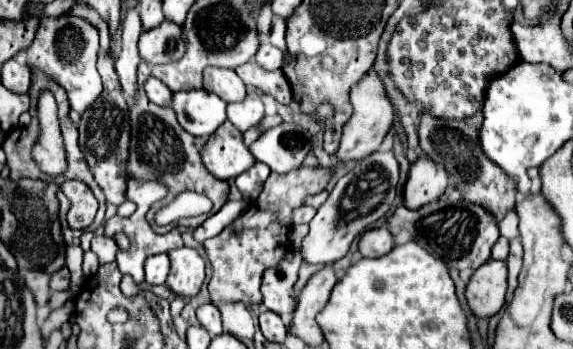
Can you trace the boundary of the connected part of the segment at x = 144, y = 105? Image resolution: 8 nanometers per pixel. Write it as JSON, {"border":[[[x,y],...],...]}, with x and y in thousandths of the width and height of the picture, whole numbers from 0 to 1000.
{"border":[[[248,178],[241,183],[241,281],[237,281],[234,304],[227,309],[227,447],[223,447],[223,464],[220,464],[220,499],[227,510],[234,510],[234,516],[248,516],[248,521],[272,516],[272,521],[290,527],[290,539],[293,539],[290,567],[279,573],[276,585],[269,585],[255,613],[258,642],[279,670],[293,665],[297,653],[307,653],[307,642],[297,642],[297,648],[272,648],[269,642],[269,613],[283,590],[290,590],[307,556],[314,556],[321,544],[339,544],[339,550],[360,556],[373,579],[370,610],[349,622],[321,625],[318,636],[311,636],[311,648],[335,648],[340,656],[342,648],[349,648],[361,625],[380,607],[394,585],[398,544],[401,544],[398,521],[373,510],[360,487],[360,476],[356,476],[356,464],[349,453],[349,430],[360,413],[360,401],[321,378],[321,367],[314,367],[314,355],[307,344],[307,321],[300,309],[279,309],[279,304],[265,298],[258,287],[258,275],[251,269],[251,235],[258,223],[251,223],[244,235],[244,195],[248,195]]]}

